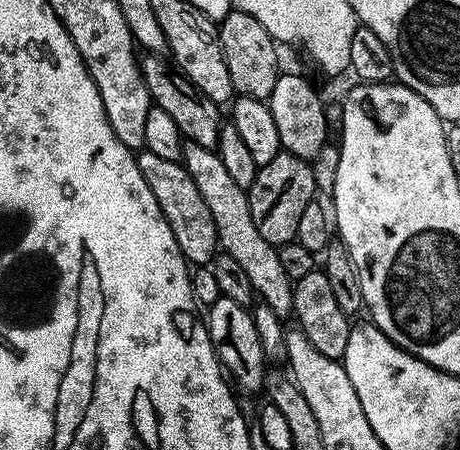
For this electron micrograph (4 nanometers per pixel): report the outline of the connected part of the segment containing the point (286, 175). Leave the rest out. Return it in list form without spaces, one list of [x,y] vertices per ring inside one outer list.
[[[279,152],[276,156],[272,156],[272,160],[268,160],[268,164],[258,167],[256,180],[252,180],[248,191],[250,207],[252,208],[252,221],[260,231],[260,236],[264,236],[264,240],[268,240],[268,244],[272,244],[275,248],[295,241],[296,228],[300,225],[300,215],[303,214],[304,208],[308,208],[310,202],[315,201],[314,189],[317,188],[318,182],[314,179],[314,170],[310,166],[313,165],[305,158]]]

